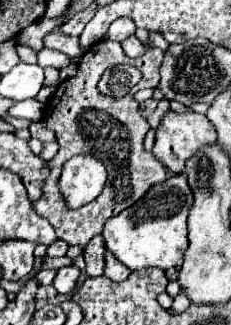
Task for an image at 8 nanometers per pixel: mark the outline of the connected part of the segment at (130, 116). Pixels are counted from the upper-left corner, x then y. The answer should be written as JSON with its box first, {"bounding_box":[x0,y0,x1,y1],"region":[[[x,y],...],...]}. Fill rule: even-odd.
{"bounding_box":[34,40,168,248],"region":[[[98,40],[80,60],[76,76],[60,82],[54,96],[44,106],[44,126],[50,128],[60,144],[60,150],[54,160],[50,160],[50,176],[44,184],[44,196],[34,204],[36,212],[46,218],[54,230],[56,236],[66,240],[68,244],[76,244],[80,248],[86,248],[92,236],[102,234],[102,226],[108,218],[120,214],[122,210],[130,208],[136,200],[140,200],[150,186],[156,182],[166,180],[168,172],[166,166],[152,156],[152,152],[144,150],[144,136],[150,130],[150,124],[140,116],[138,102],[134,100],[134,92],[140,88],[154,88],[160,82],[158,68],[162,64],[164,52],[156,46],[146,46],[146,52],[138,58],[128,58],[120,46],[120,42],[114,40]],[[116,64],[128,64],[142,72],[142,80],[124,96],[124,98],[112,98],[98,92],[98,70],[106,70]],[[90,153],[94,158],[102,160],[108,168],[108,180],[104,184],[102,194],[92,200],[86,206],[80,206],[76,210],[68,208],[66,200],[62,198],[58,178],[62,172],[62,166],[72,156]]]}

